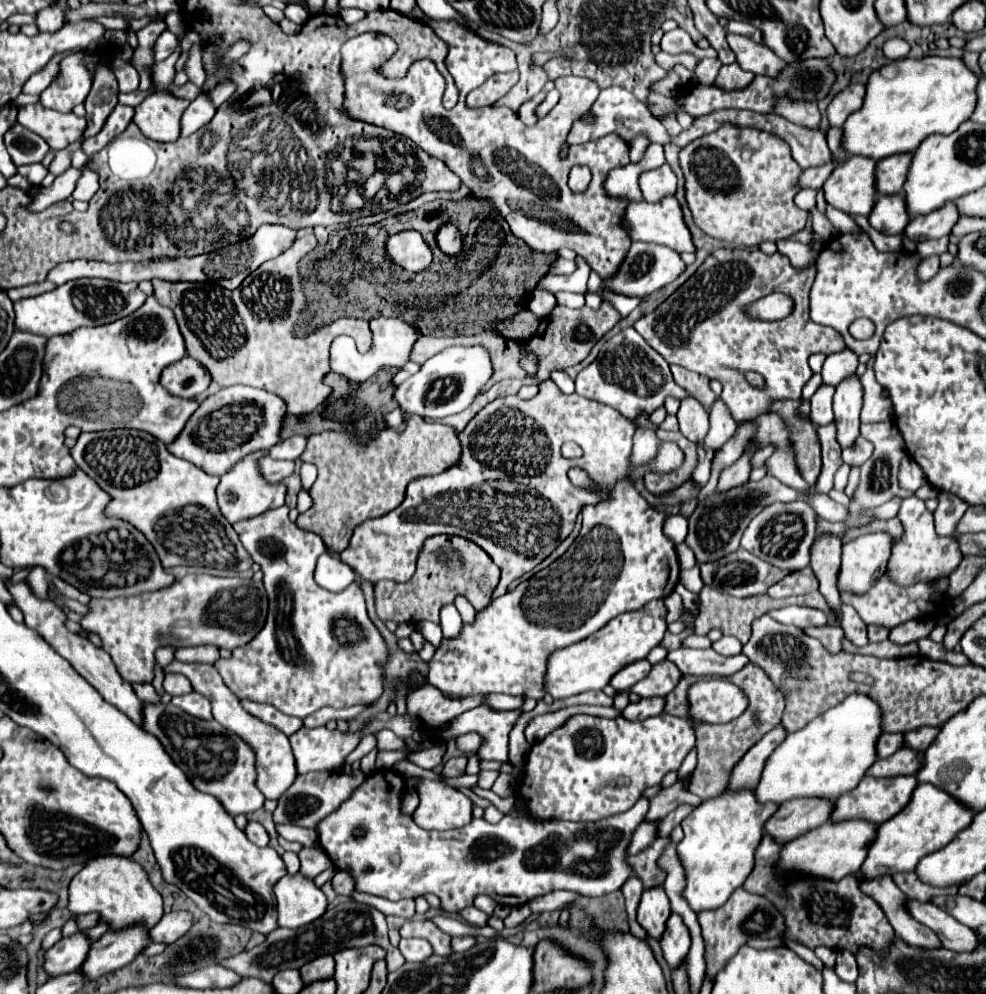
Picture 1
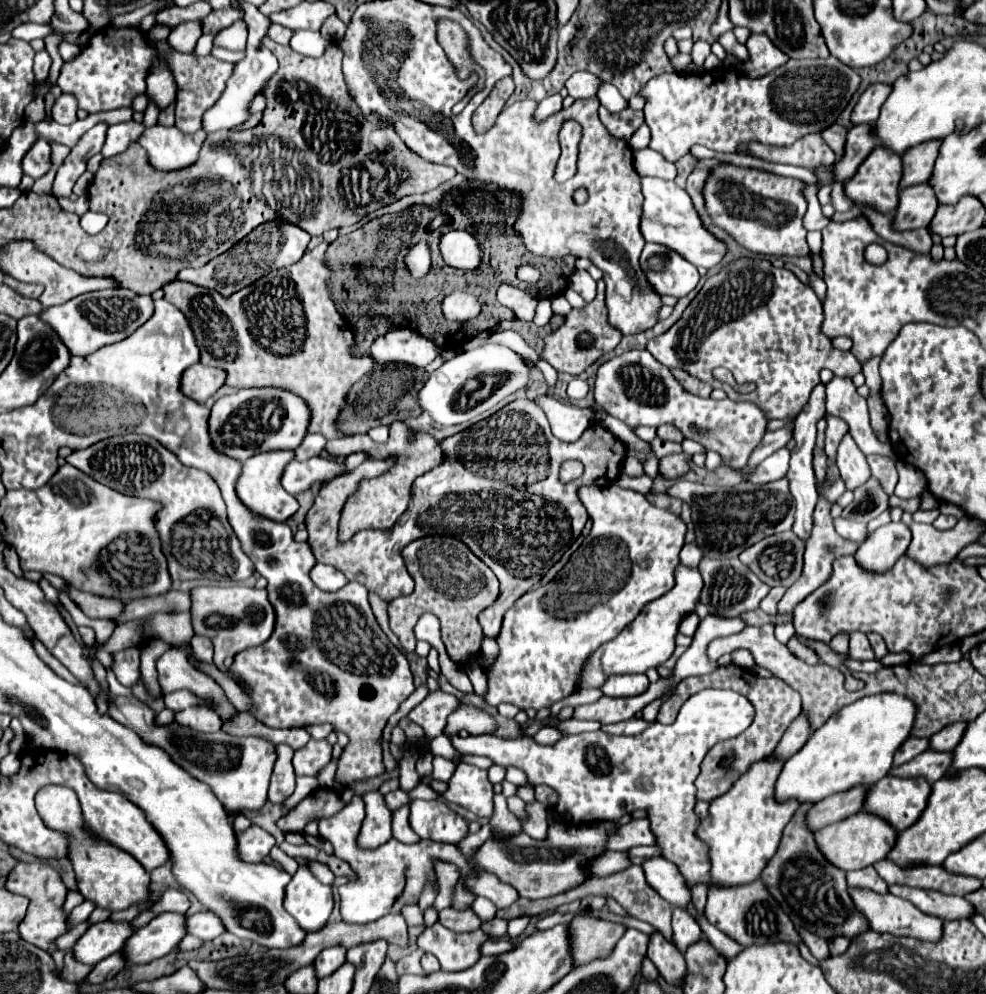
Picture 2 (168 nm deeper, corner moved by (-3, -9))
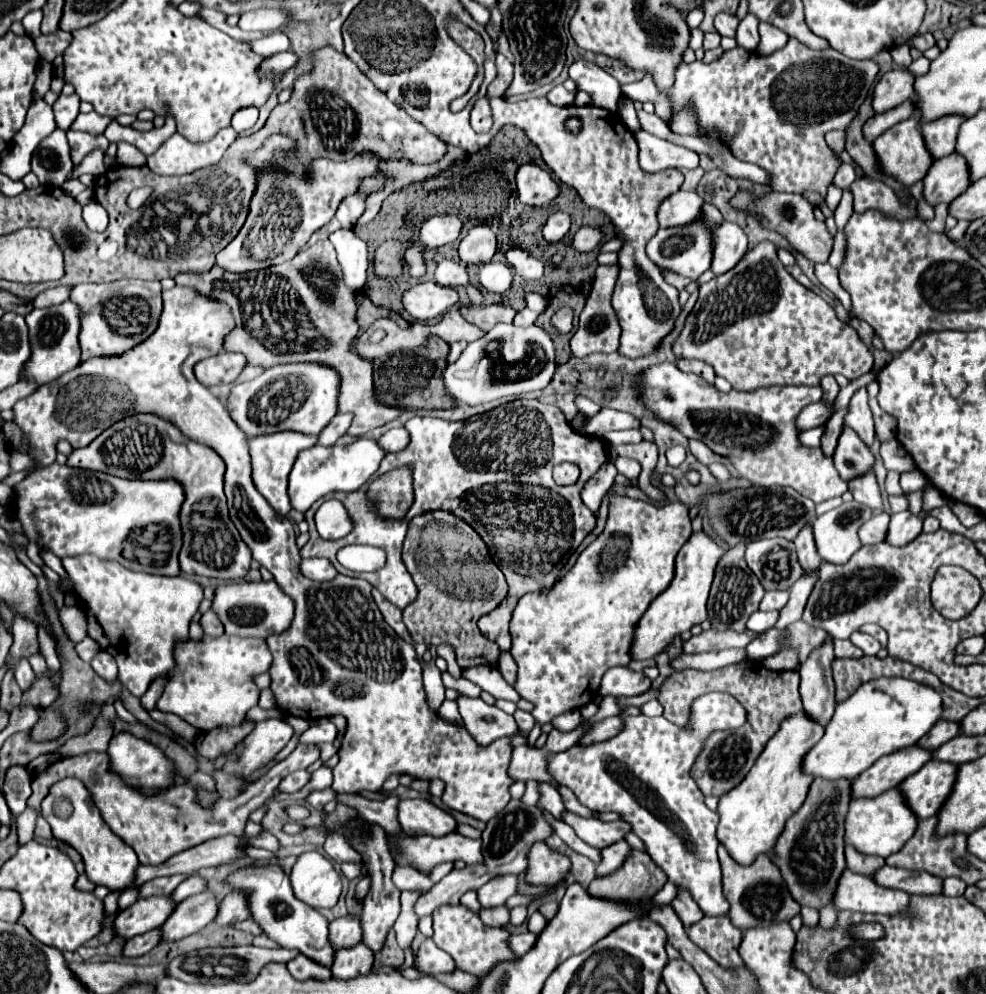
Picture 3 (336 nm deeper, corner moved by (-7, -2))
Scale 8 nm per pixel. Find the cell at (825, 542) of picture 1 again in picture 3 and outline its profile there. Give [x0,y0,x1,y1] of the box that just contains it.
[834,641,864,657]

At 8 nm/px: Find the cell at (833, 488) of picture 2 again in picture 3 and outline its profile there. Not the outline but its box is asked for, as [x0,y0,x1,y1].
[630,361,848,503]

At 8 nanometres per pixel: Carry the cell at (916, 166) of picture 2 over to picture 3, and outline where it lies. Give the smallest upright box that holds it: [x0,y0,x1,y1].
[922,115,964,159]

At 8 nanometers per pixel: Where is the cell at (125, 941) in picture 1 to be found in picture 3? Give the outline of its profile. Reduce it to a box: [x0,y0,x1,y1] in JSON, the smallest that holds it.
[160,891,218,941]

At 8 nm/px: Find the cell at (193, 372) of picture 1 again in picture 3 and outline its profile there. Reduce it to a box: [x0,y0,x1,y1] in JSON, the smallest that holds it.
[194,353,246,385]

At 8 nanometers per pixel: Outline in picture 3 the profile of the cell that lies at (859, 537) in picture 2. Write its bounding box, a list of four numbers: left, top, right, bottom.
[858,513,890,545]

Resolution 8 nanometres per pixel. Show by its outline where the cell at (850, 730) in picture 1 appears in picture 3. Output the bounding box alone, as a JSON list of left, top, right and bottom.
[802,677,940,779]

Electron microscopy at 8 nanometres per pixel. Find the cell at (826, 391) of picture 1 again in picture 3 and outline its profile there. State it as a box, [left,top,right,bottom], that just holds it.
[832,425,874,481]

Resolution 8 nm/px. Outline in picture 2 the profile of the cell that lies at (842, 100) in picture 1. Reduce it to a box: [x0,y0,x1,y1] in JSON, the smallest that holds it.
[852,84,892,124]

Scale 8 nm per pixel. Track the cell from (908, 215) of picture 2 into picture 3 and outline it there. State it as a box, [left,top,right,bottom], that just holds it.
[922,153,970,207]

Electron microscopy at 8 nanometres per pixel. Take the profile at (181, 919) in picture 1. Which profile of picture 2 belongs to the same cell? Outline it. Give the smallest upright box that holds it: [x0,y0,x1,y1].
[188,912,226,942]

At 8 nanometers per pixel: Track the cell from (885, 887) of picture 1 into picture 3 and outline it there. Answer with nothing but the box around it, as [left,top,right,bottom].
[846,845,884,877]

